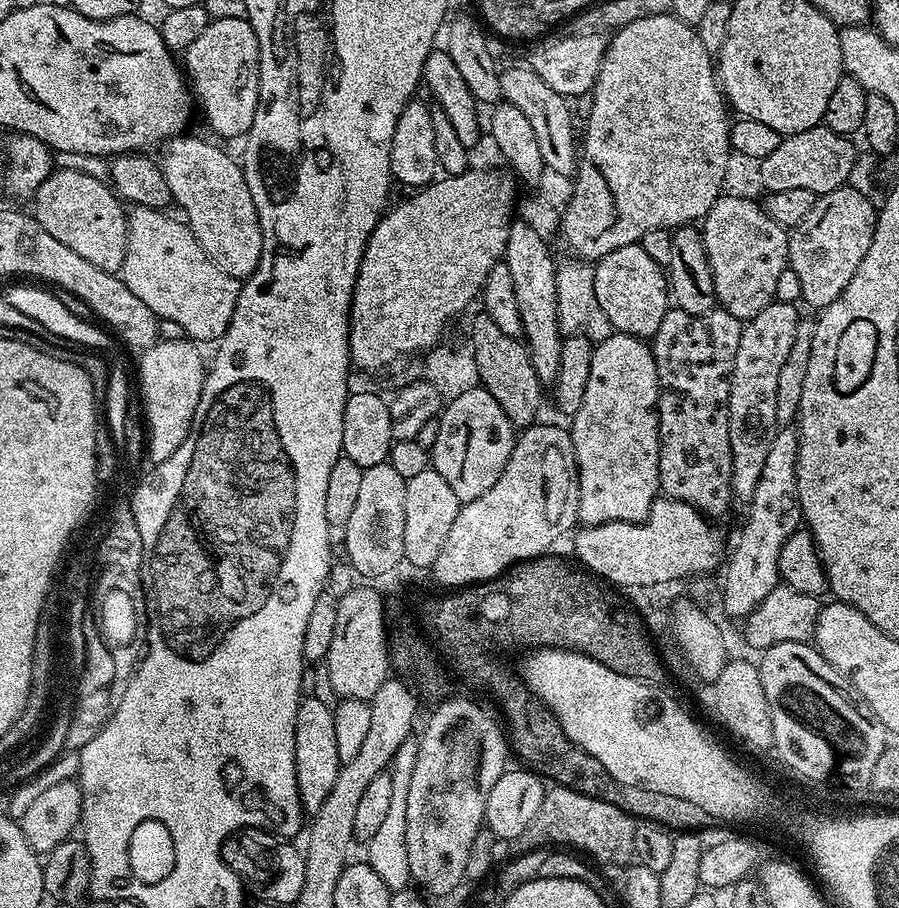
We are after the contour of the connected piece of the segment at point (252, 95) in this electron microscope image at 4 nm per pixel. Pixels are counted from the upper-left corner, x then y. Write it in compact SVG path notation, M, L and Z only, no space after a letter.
M245 17L238 18L216 18L211 19L202 34L190 44L187 51L183 53L182 64L186 69L186 79L190 85L190 91L198 101L198 108L204 111L204 120L220 136L247 136L250 126L254 122L254 114L258 110L258 82L260 81L260 47L258 46L258 34L254 34L254 26Z

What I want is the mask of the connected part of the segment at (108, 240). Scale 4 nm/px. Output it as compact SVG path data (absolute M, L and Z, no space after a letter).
M56 168L34 193L36 220L53 238L70 246L74 254L98 266L98 270L119 273L126 258L128 217L125 205L105 181L90 178L78 170Z

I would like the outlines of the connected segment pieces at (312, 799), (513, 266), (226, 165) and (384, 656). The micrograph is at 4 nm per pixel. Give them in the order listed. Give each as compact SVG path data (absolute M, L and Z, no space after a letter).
M315 695L301 699L298 714L294 722L294 766L296 767L296 785L300 791L300 806L305 813L315 814L326 802L326 794L330 794L330 786L334 786L334 778L338 778L342 761L338 758L338 742L334 739L334 714L329 705L320 701Z
M521 218L513 219L508 226L508 241L504 251L503 263L510 270L513 283L514 302L518 302L518 314L522 318L523 339L534 370L541 385L548 386L558 374L558 358L562 333L558 320L558 293L555 289L557 261L552 261L549 241L538 236L537 231Z
M181 134L167 145L164 160L159 161L162 174L172 194L175 207L180 207L188 229L198 238L202 250L226 274L238 281L245 281L248 275L258 266L262 254L262 226L258 222L258 210L254 206L254 198L250 198L250 186L246 186L244 170L239 159L227 156L216 144L208 140L198 140L189 134Z
M357 586L336 601L337 617L335 619L334 638L330 643L326 657L328 664L328 684L337 692L337 697L346 700L371 701L372 695L390 676L388 659L388 629L384 626L385 597L369 586Z

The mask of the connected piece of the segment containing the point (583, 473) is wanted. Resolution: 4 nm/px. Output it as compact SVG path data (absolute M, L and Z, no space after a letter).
M613 331L612 335L604 341L597 343L592 350L590 362L590 378L586 378L586 394L582 394L582 406L578 406L575 416L570 420L570 431L574 442L576 465L580 475L580 497L578 498L577 521L581 525L591 526L605 524L606 522L630 522L639 524L650 514L650 506L657 499L660 492L660 417L656 414L656 404L660 400L660 387L658 386L658 370L652 357L652 350L647 339L631 336L625 332Z

